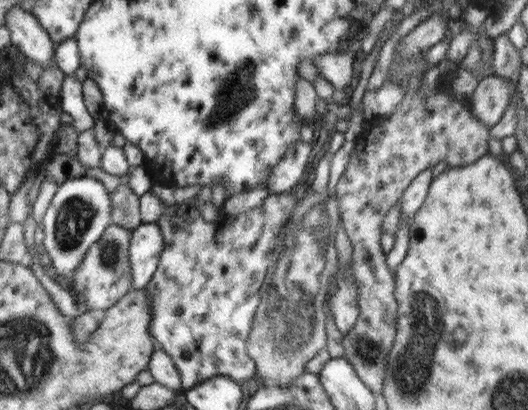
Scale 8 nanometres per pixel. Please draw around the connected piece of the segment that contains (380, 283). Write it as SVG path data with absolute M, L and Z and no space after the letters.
M400 38L397 40L394 50L392 52L392 60L390 61L390 66L388 67L388 83L402 83L403 86L407 89L406 95L404 99L400 101L400 105L390 114L389 116L374 118L374 120L370 120L369 127L363 130L360 138L359 145L354 148L352 154L350 155L350 159L345 166L345 171L342 176L336 182L334 192L335 192L335 200L337 202L337 209L339 210L340 215L340 226L344 228L344 232L350 241L350 245L352 247L351 252L351 262L350 269L352 269L352 275L354 275L354 281L356 281L356 287L358 287L358 294L356 294L356 302L358 302L359 306L359 316L355 322L355 326L353 330L348 331L347 333L342 334L342 346L344 349L343 358L354 368L356 372L356 376L362 380L362 384L366 384L366 388L370 389L370 392L374 392L374 394L380 394L382 391L383 381L384 381L384 370L388 366L388 352L390 352L390 348L392 348L392 344L394 342L395 336L395 326L396 326L396 314L398 314L398 309L396 308L396 299L394 298L393 293L393 284L394 284L394 272L388 269L388 264L386 261L386 255L381 251L380 248L380 233L381 233L381 224L388 212L388 209L400 198L403 196L403 193L406 192L406 188L411 184L411 181L414 178L418 177L420 173L424 172L426 169L430 169L437 162L444 161L447 164L447 167L460 167L462 165L470 164L471 162L477 161L480 159L480 156L486 152L486 138L488 138L488 130L486 130L486 126L482 126L479 120L475 118L474 115L469 114L469 110L466 110L466 102L463 99L461 100L450 100L450 96L446 96L444 92L436 92L434 95L427 97L426 99L420 99L417 96L417 89L421 86L421 78L423 78L424 73L428 70L428 64L424 62L424 55L426 52L420 52L418 56L414 56L414 58L410 58L410 60L406 60L406 62L402 62L400 58L398 60L394 60L394 53L396 53L396 47L398 47L398 42L400 42Z

